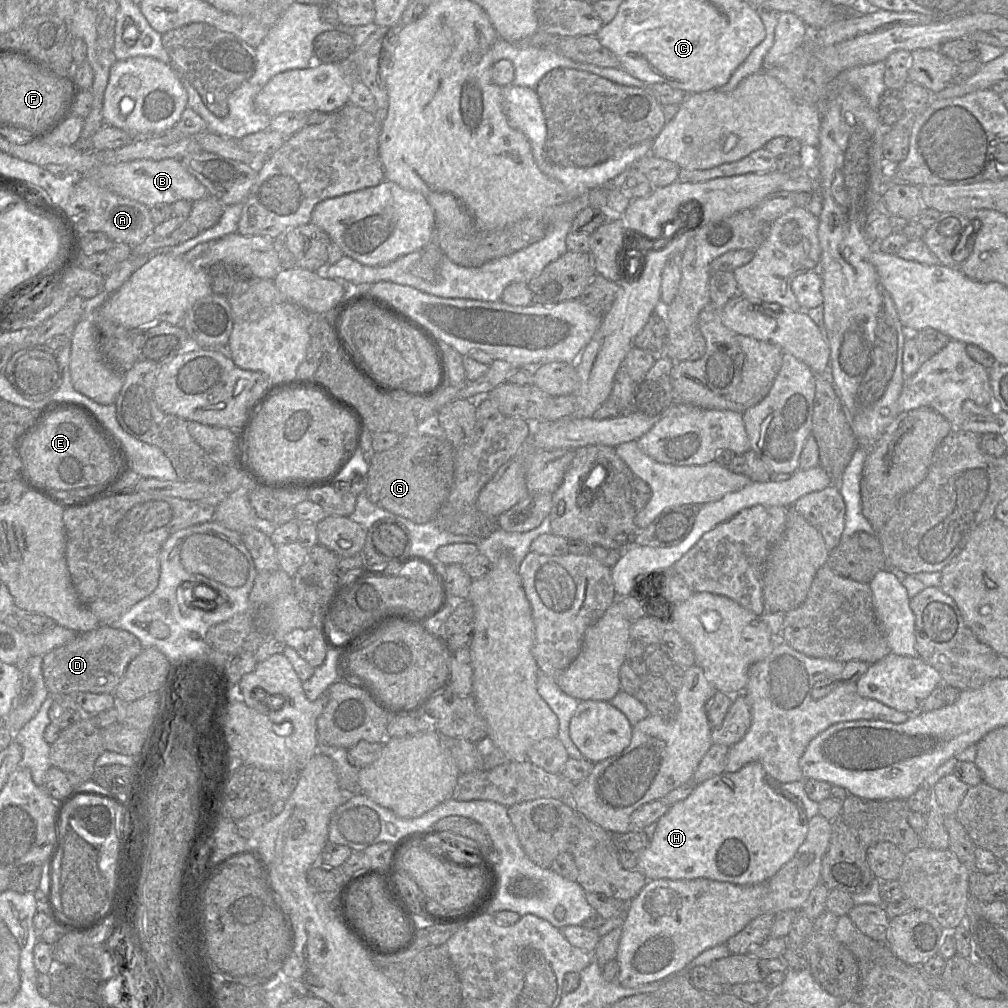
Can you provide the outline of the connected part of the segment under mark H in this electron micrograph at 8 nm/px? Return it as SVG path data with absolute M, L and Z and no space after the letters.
M754 761L744 765L736 772L722 772L696 786L692 793L684 800L670 806L669 810L658 819L657 827L649 845L637 854L638 870L647 880L670 879L691 880L707 878L726 881L738 885L753 885L766 883L777 871L796 854L808 833L809 819L801 801L783 788L782 783L770 776L760 762Z

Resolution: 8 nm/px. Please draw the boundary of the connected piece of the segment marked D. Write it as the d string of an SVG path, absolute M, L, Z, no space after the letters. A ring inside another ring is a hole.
M100 625L93 631L78 633L70 642L42 656L42 672L48 694L113 694L128 665L142 650L141 642L136 636L111 626Z

